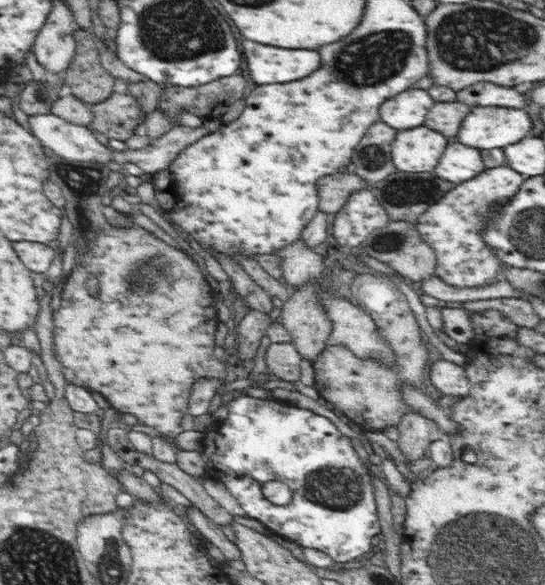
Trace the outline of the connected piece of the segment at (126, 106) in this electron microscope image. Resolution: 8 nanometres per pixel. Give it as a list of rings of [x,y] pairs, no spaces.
[[[121,88],[115,89],[107,100],[90,105],[93,111],[93,126],[100,133],[107,132],[111,126],[121,126],[121,130],[129,137],[143,132],[143,120],[147,112],[141,109],[139,99],[124,92]]]

